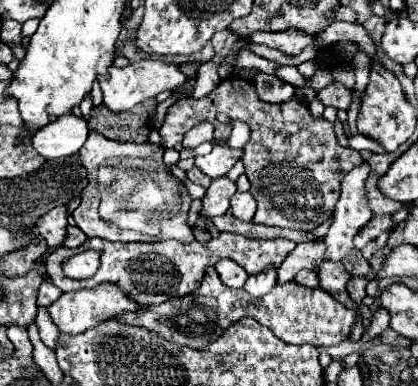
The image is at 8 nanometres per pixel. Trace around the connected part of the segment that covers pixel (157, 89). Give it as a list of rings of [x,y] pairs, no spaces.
[[[142,59],[136,63],[130,63],[126,67],[116,67],[112,65],[112,69],[108,69],[106,75],[100,77],[100,87],[104,93],[104,105],[112,111],[126,111],[132,109],[134,105],[156,97],[162,91],[174,91],[176,87],[186,83],[186,75],[182,73],[180,65],[176,63],[166,63],[166,61],[158,61],[158,59]]]

